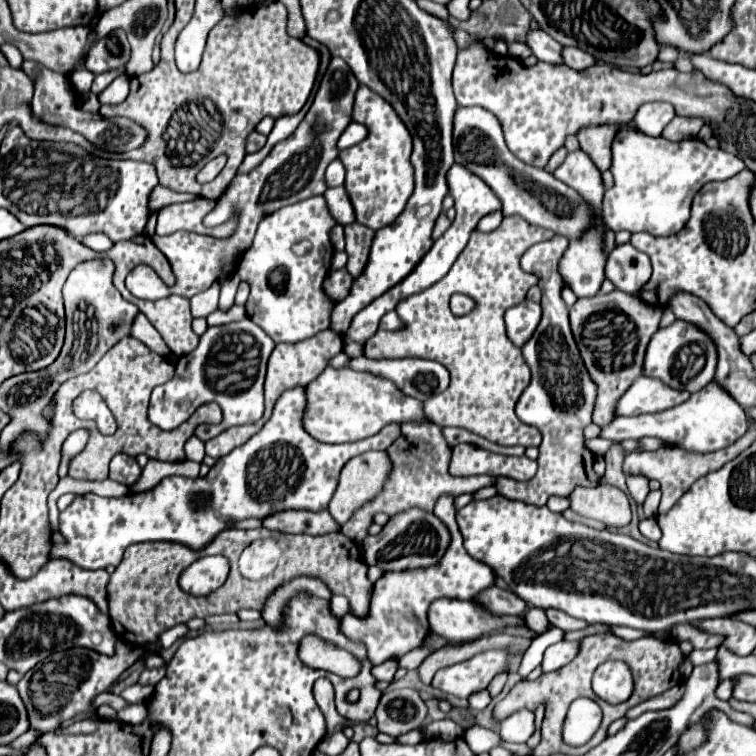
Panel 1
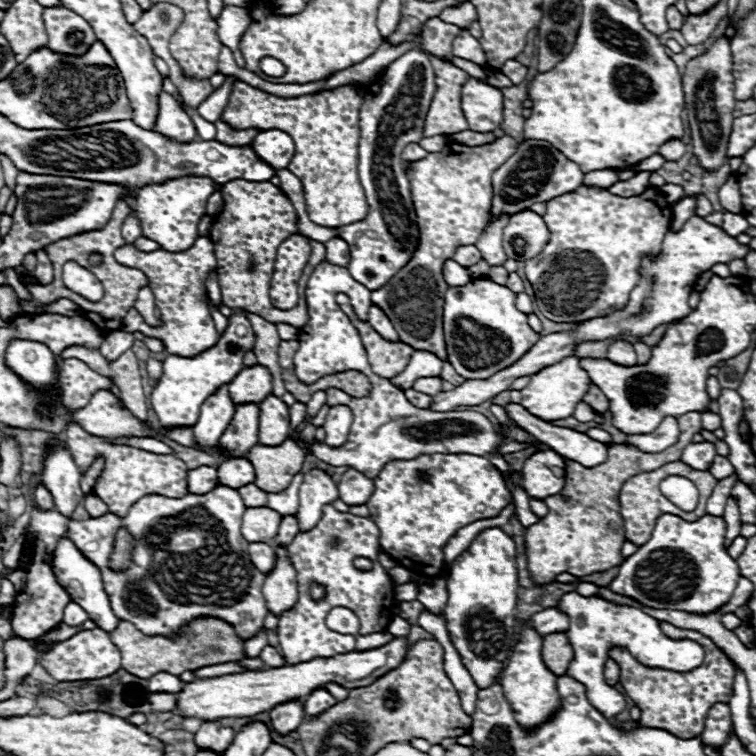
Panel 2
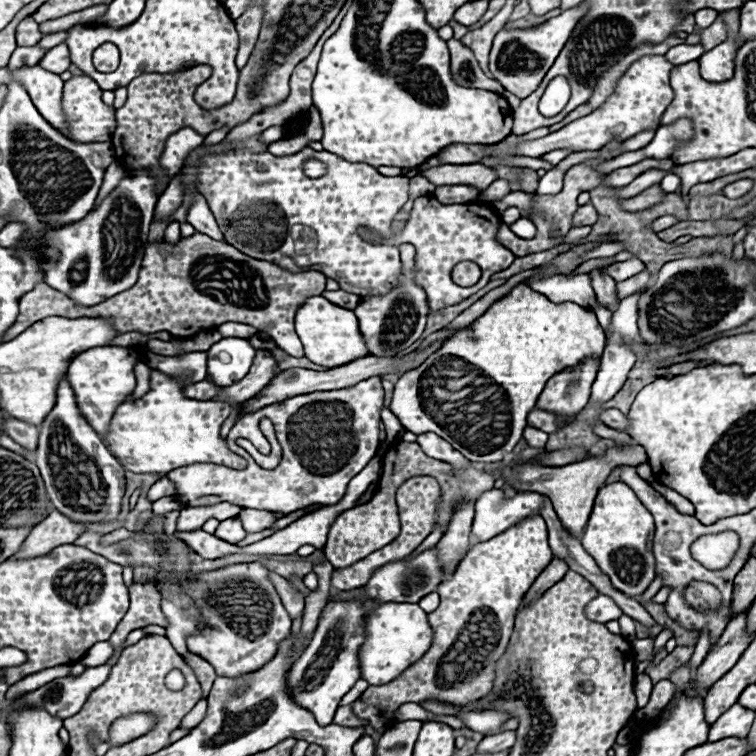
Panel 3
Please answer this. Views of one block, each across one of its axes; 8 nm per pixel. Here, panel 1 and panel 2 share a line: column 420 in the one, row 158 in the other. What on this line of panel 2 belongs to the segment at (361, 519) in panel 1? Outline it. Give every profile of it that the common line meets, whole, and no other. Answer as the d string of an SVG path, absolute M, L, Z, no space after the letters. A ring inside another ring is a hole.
M512 136L496 138L496 142L486 146L462 146L462 144L448 144L442 152L432 152L426 158L412 164L408 176L410 176L410 188L412 188L412 202L418 216L418 248L414 250L414 256L410 262L392 276L382 288L372 292L372 302L384 310L384 314L390 318L392 326L396 328L402 342L410 344L416 350L428 350L436 354L438 358L446 360L446 342L444 342L444 330L442 330L442 306L444 306L444 292L448 284L442 276L442 264L444 260L454 256L454 250L460 244L476 244L478 236L488 224L490 208L492 208L492 174L518 150L518 142Z

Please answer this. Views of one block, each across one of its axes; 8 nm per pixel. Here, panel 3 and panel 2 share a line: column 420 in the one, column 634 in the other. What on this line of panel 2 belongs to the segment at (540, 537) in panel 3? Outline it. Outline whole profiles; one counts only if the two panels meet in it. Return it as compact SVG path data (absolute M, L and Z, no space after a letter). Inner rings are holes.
M660 622L660 626L664 628L664 632L670 638L690 638L690 640L696 640L698 644L702 644L704 662L690 672L670 672L664 668L646 668L624 648L610 648L608 654L610 654L610 658L618 660L620 684L624 686L626 696L632 698L636 702L636 706L642 710L642 716L640 716L642 726L668 730L674 736L682 736L682 738L698 736L704 730L704 720L708 716L708 710L716 702L730 702L732 686L734 686L734 678L736 678L736 666L708 636L704 636L696 630L676 628L668 622Z

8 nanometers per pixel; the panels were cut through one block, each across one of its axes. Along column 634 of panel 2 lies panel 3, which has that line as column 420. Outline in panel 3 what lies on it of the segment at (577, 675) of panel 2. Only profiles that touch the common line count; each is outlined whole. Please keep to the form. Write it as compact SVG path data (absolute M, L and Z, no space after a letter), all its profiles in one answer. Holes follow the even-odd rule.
M382 604L366 622L366 642L360 648L360 670L362 678L372 686L382 686L400 676L410 664L428 652L430 642L434 640L434 630L428 624L428 614L418 604Z

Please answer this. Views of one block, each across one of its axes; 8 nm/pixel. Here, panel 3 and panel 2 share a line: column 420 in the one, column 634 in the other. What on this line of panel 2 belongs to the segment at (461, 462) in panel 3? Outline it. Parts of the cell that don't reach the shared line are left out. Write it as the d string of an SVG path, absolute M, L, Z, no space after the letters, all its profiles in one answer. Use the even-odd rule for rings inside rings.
M664 418L664 422L650 434L630 434L626 436L626 444L638 448L640 452L662 452L678 440L678 420Z

